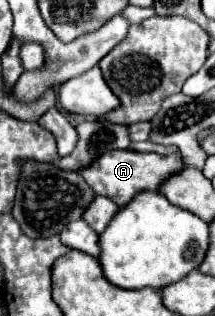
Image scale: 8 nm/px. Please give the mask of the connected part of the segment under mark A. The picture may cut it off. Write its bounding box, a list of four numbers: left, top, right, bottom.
[80,150,184,206]

